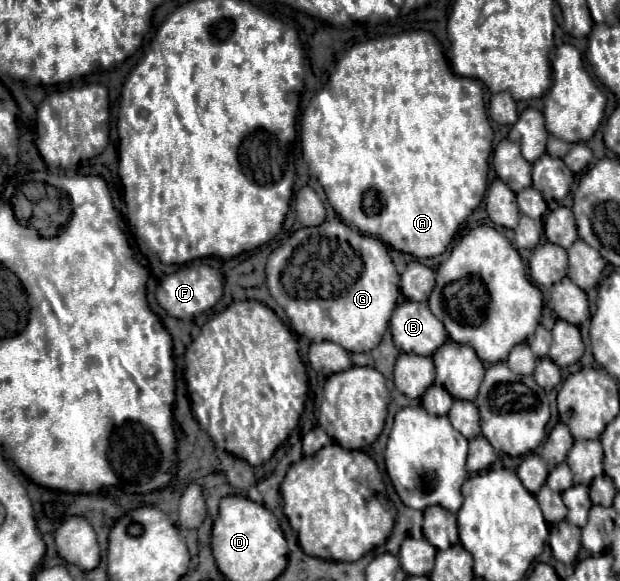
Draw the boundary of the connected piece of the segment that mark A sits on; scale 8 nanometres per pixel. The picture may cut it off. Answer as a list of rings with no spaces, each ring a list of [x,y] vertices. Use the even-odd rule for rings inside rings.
[[[425,30],[403,31],[395,36],[383,36],[367,42],[359,42],[349,48],[337,61],[335,72],[329,76],[329,82],[321,92],[317,92],[309,106],[303,110],[301,116],[301,146],[303,146],[303,160],[309,166],[309,174],[317,176],[319,184],[323,186],[329,204],[335,212],[359,232],[377,236],[395,250],[405,254],[413,254],[415,258],[431,258],[445,252],[451,238],[454,238],[460,226],[473,212],[487,190],[487,160],[491,154],[493,130],[487,120],[485,104],[483,104],[483,84],[473,78],[461,78],[451,72],[451,65],[442,52],[441,45],[433,34]]]

